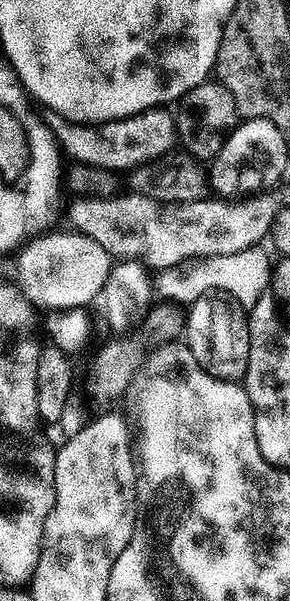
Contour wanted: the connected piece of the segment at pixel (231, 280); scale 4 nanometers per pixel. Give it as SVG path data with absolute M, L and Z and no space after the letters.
M263 245L247 246L242 252L233 254L221 254L215 258L209 258L197 268L193 274L188 274L183 278L182 275L176 274L175 269L166 270L157 273L154 278L154 290L157 295L165 294L165 299L171 300L176 304L191 304L196 301L198 291L196 286L208 286L223 292L227 297L244 309L249 311L254 308L254 303L269 293L270 283L272 280L273 259L268 259L269 251Z

